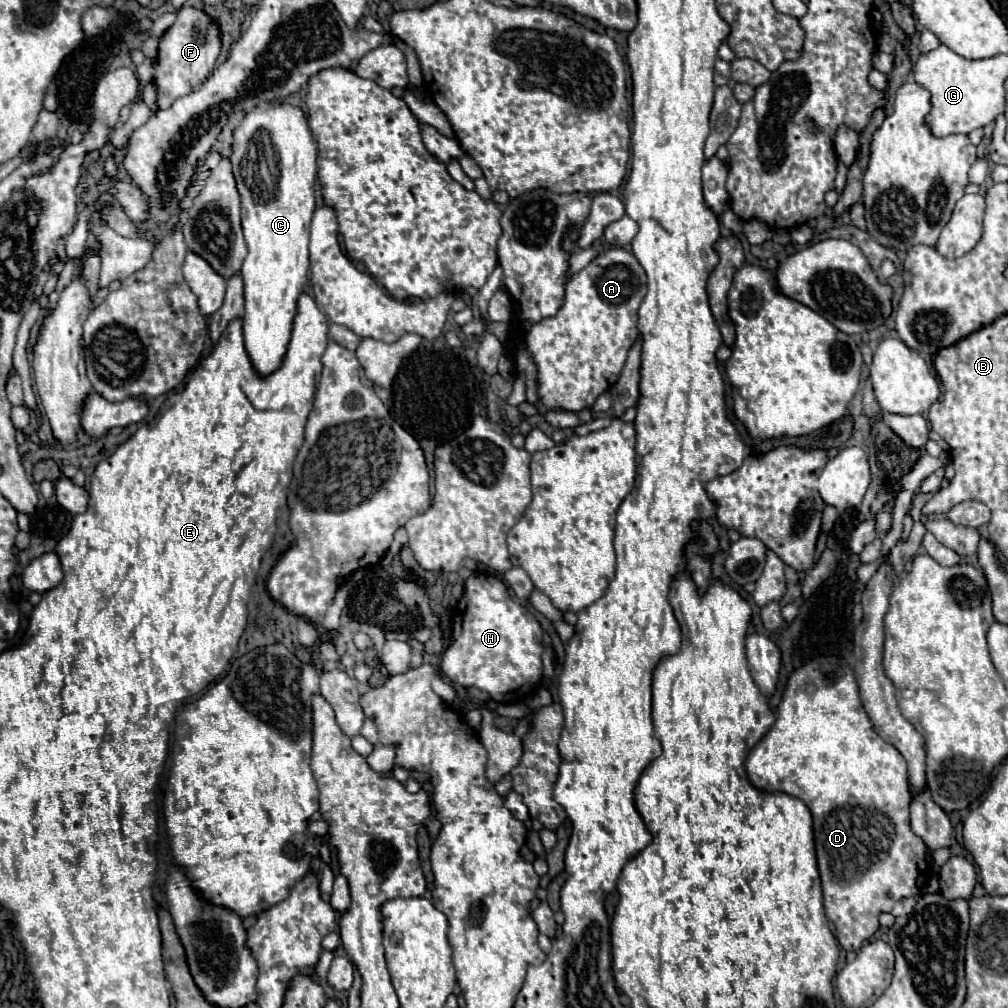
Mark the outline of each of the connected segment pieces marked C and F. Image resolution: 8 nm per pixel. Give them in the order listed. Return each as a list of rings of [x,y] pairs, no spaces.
[[[272,103],[266,107],[254,107],[248,111],[234,131],[232,165],[238,191],[242,195],[242,229],[248,245],[248,255],[242,265],[244,277],[244,345],[260,375],[276,371],[286,355],[292,319],[296,315],[296,301],[308,277],[308,239],[310,221],[316,209],[316,143],[308,129],[306,113],[298,105]]]
[[[182,7],[178,11],[176,23],[166,29],[158,43],[158,57],[154,63],[154,85],[158,93],[158,109],[168,109],[176,99],[198,89],[208,75],[212,73],[216,59],[220,55],[220,29],[212,17],[208,17],[202,9]]]

